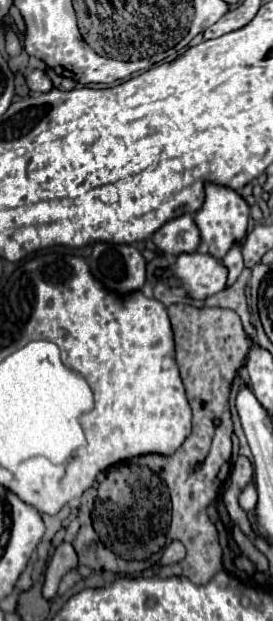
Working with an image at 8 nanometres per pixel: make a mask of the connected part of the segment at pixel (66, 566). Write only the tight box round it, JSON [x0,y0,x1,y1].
[44,542,78,598]

